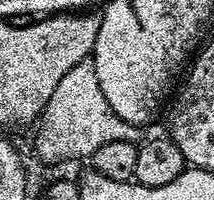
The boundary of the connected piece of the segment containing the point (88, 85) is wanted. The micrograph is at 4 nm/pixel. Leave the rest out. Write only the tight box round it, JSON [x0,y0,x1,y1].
[34,59,140,165]

